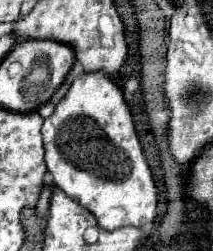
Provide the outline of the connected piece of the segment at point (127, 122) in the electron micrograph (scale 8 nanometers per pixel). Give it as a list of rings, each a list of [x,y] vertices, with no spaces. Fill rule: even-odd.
[[[90,72],[76,78],[68,94],[60,100],[54,114],[44,120],[44,162],[52,174],[52,182],[70,198],[76,198],[88,212],[98,218],[98,226],[104,230],[116,230],[122,226],[144,226],[154,222],[158,192],[152,180],[152,172],[142,152],[132,114],[124,102],[122,90],[102,72]]]

